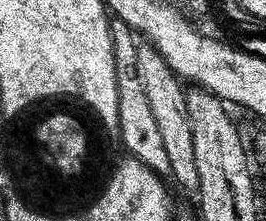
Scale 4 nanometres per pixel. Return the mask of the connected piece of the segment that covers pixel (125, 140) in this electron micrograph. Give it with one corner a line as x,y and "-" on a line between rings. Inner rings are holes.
110,18
110,35
112,36
112,56
114,57
114,67
116,68
116,88
118,89
118,137
127,155
133,156
138,161
143,162
149,170
154,170
159,176
165,175
169,171
167,150
164,148
163,139
160,136
156,119
152,116
151,105
144,94
144,87
140,84
140,77
137,75
137,48
140,45
136,39
135,31
131,30
124,20

